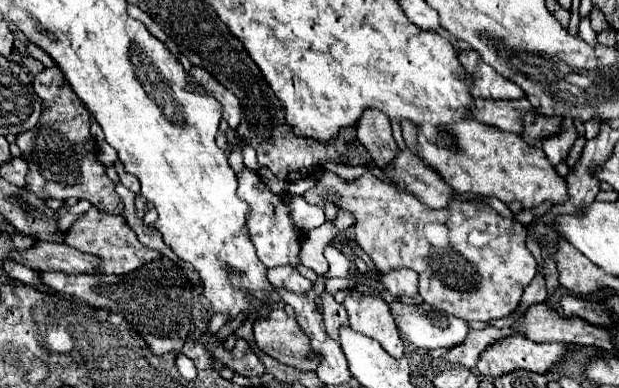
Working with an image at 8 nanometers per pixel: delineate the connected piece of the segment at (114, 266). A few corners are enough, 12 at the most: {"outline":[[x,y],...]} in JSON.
{"outline":[[90,207],[66,245],[102,257],[100,273],[130,273],[154,259],[124,221]]}

